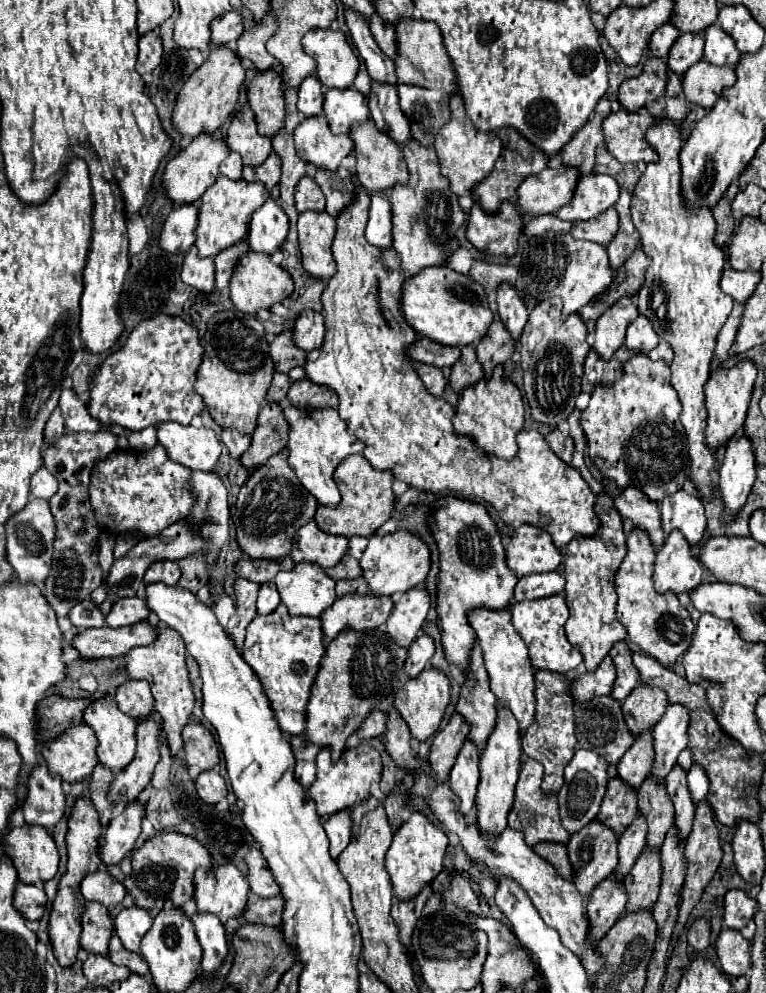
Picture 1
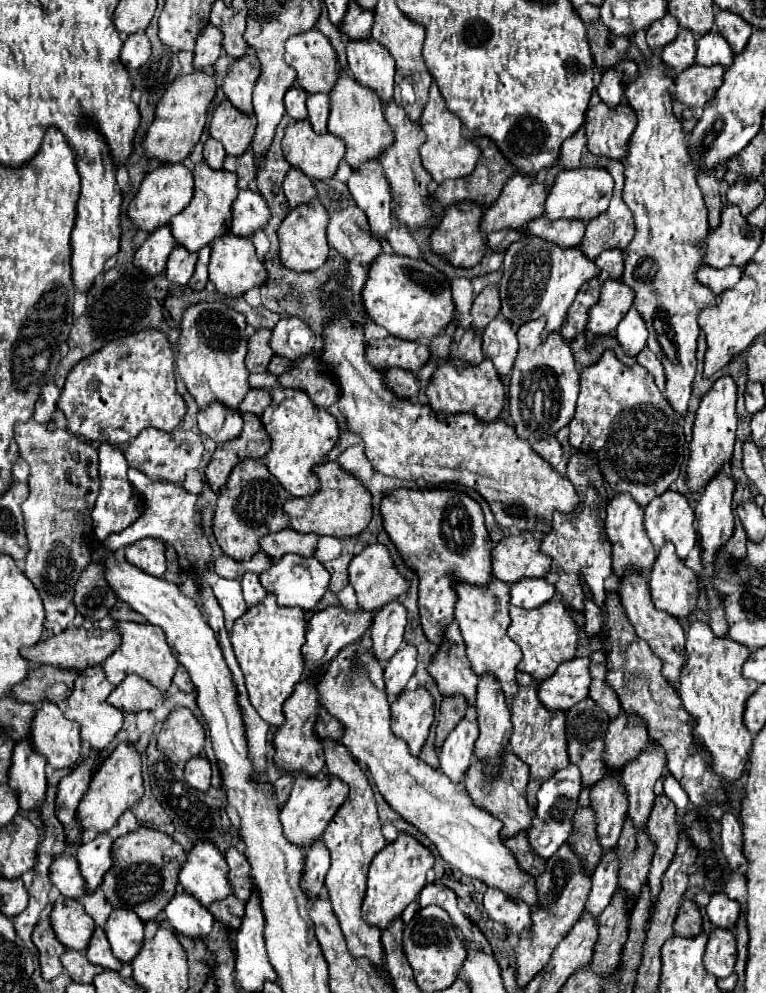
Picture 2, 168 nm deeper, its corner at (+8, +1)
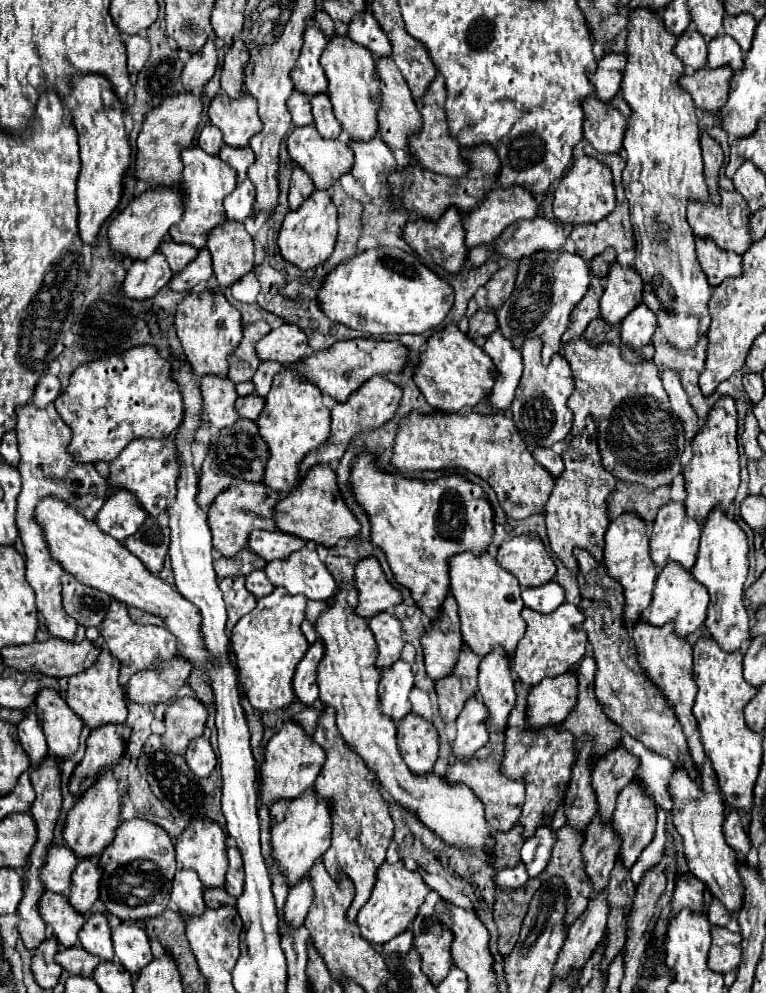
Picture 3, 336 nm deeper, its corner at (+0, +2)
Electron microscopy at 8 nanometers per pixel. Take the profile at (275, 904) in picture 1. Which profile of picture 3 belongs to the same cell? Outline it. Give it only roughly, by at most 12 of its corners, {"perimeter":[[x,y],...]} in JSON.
{"perimeter":[[205,889],[207,907],[231,905],[237,899],[223,889]]}

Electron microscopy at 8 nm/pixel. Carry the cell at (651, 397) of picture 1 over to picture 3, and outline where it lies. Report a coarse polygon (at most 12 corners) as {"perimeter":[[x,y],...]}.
{"perimeter":[[581,337],[571,435],[649,491],[681,473],[685,431],[657,365]]}

